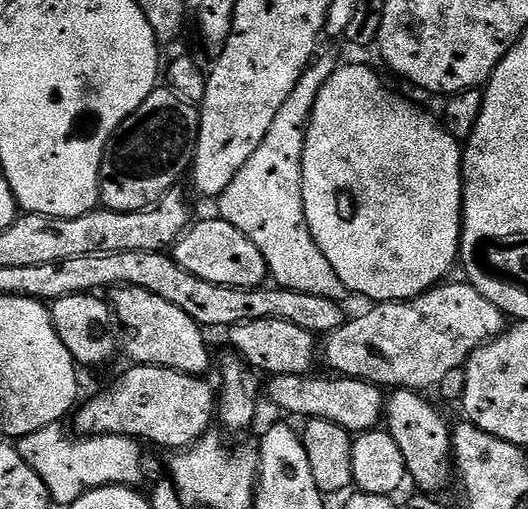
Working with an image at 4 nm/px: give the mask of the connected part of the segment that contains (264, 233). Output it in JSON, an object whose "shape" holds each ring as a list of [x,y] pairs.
{"shape":[[[323,51],[307,67],[301,80],[297,80],[297,88],[293,88],[285,104],[281,104],[269,132],[265,132],[265,140],[261,140],[261,148],[249,156],[245,168],[233,176],[233,184],[219,195],[217,214],[257,244],[257,252],[261,252],[265,260],[270,281],[278,289],[325,296],[342,303],[349,292],[345,284],[341,284],[337,272],[333,272],[333,264],[329,264],[321,248],[317,248],[303,207],[303,153],[307,123],[311,121],[321,88],[341,65],[341,59],[333,51],[322,54]]]}

